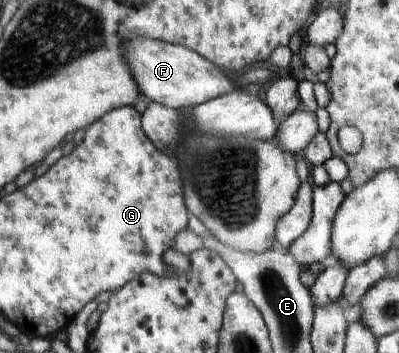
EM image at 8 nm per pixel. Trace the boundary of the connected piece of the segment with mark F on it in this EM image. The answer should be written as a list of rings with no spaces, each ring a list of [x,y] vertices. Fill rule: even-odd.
[[[135,37],[125,45],[125,55],[140,92],[169,109],[186,109],[207,103],[236,88],[213,62],[208,62],[206,57],[182,45],[174,46],[150,37]]]

